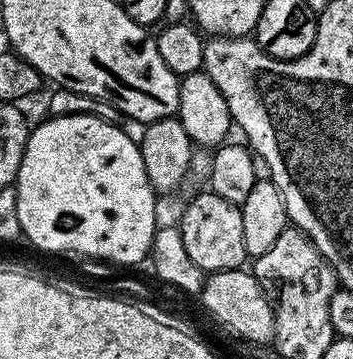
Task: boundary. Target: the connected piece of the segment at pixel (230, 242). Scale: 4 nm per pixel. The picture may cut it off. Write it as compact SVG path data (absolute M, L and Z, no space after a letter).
M209 192L196 195L182 214L180 229L185 251L192 258L194 265L198 265L202 271L215 274L221 270L236 270L247 265L242 211L228 200L224 200L224 196Z

